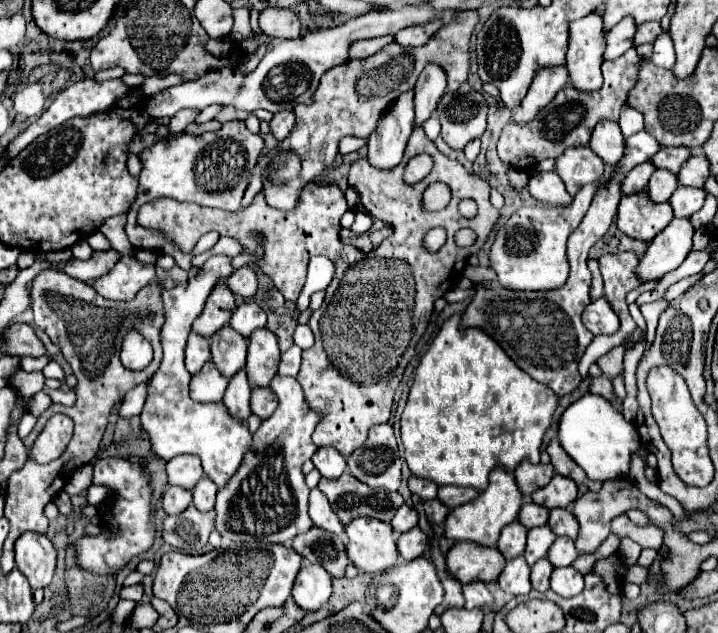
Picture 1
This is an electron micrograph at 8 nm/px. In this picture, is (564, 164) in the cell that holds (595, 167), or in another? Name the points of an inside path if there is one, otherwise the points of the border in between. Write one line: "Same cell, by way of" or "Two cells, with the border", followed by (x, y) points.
Same cell, by way of (585, 152)

